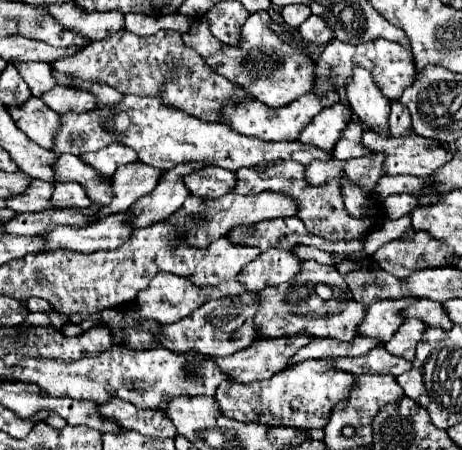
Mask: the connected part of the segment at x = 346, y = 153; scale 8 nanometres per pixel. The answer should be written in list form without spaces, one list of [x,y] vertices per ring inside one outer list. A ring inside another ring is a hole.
[[[349,123],[345,133],[341,135],[341,139],[335,145],[333,157],[335,159],[353,159],[353,157],[361,157],[361,155],[371,153],[369,149],[365,149],[361,145],[361,135],[363,135],[361,123]]]

